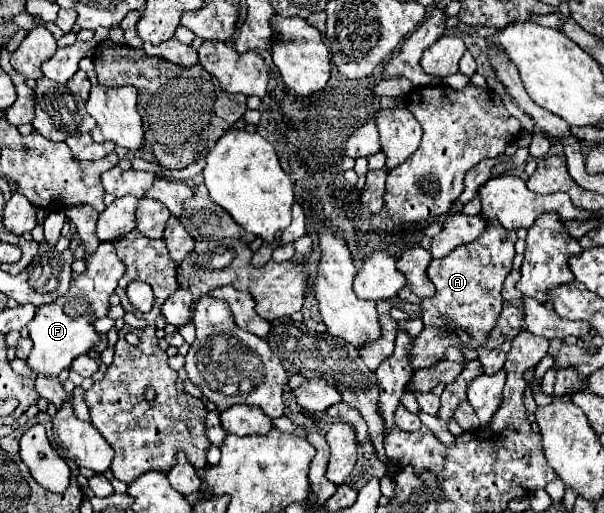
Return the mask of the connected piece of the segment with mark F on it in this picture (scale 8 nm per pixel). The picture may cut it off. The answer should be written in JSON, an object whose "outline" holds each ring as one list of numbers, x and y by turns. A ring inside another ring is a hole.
{"outline":[[105,241,87,259,87,273,75,275,71,281,71,289,63,297,37,309,33,321,27,325,29,337,33,341,31,355,27,357,27,365,31,371,45,377,57,377,61,371,71,367,75,357,87,353,99,341,93,319,107,315,109,295,115,291,123,271,125,265,117,259,113,243]]}

